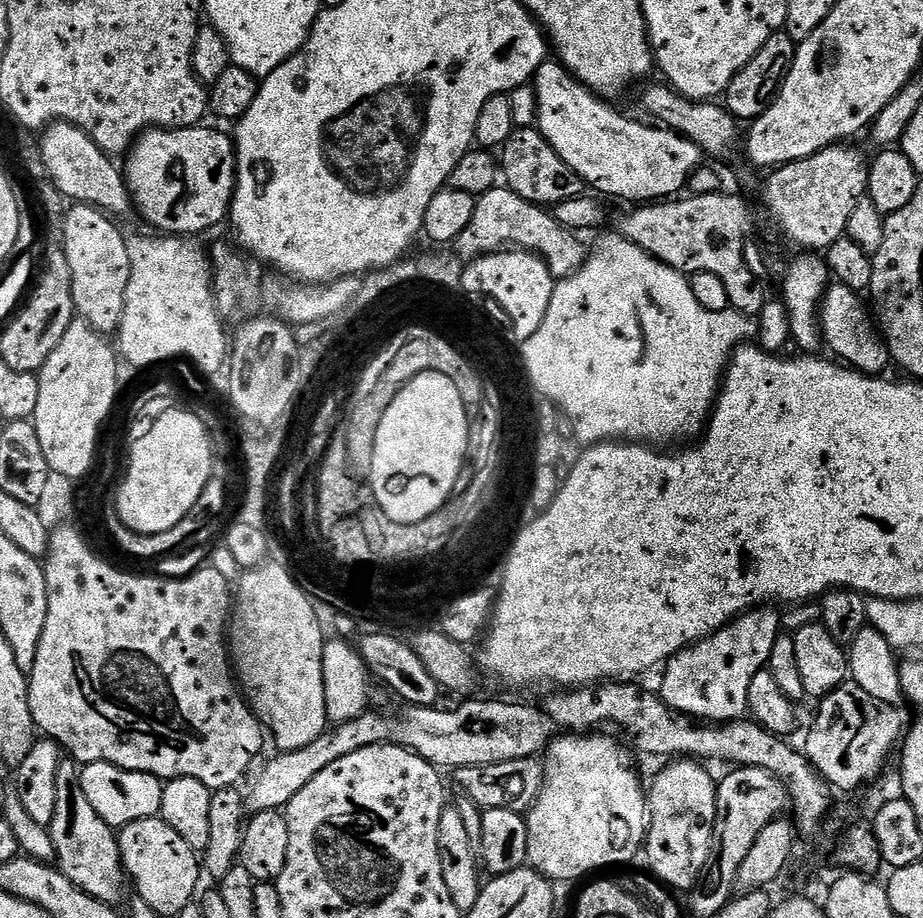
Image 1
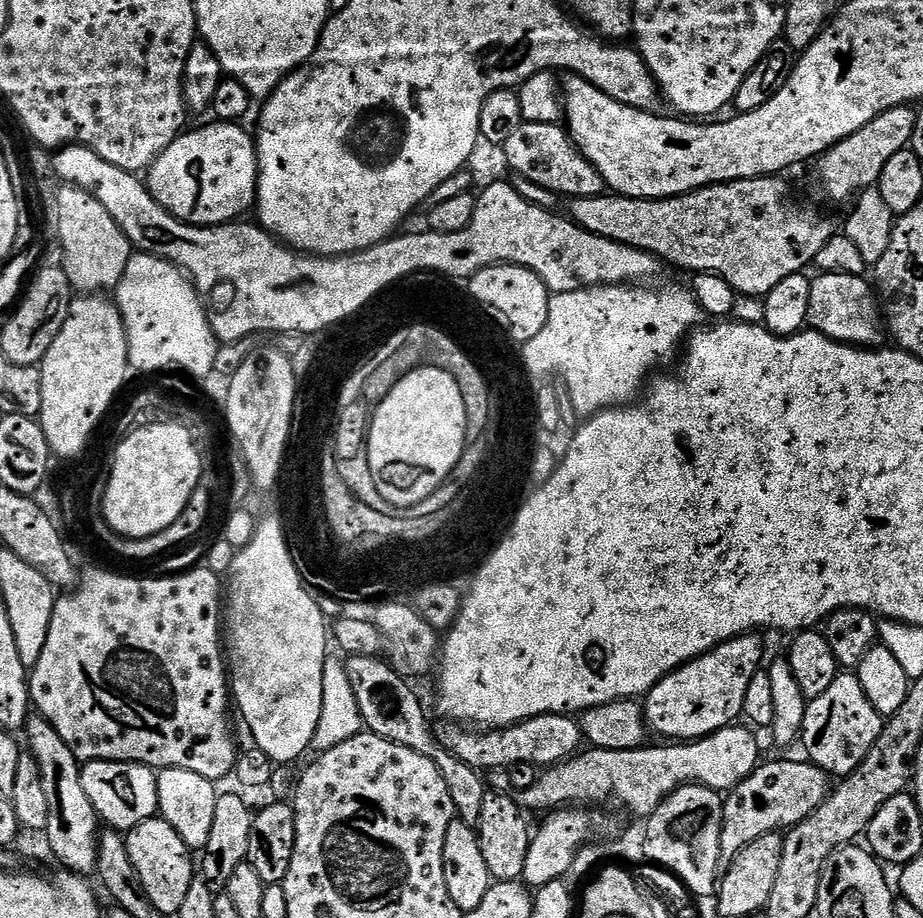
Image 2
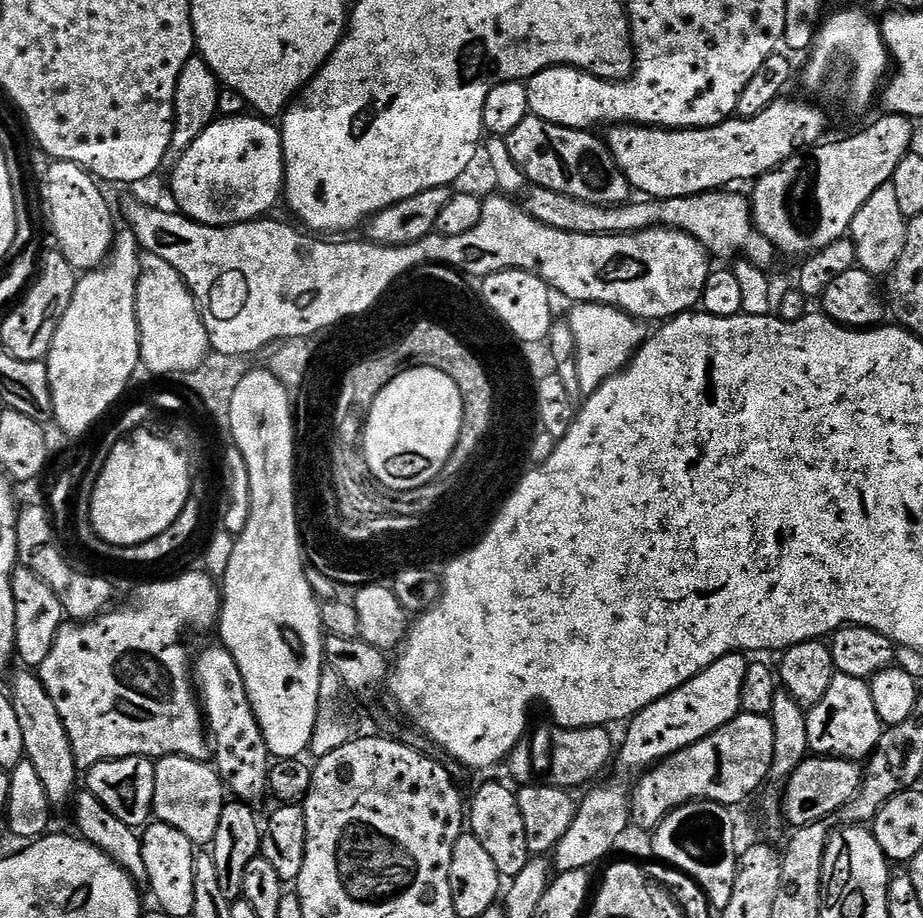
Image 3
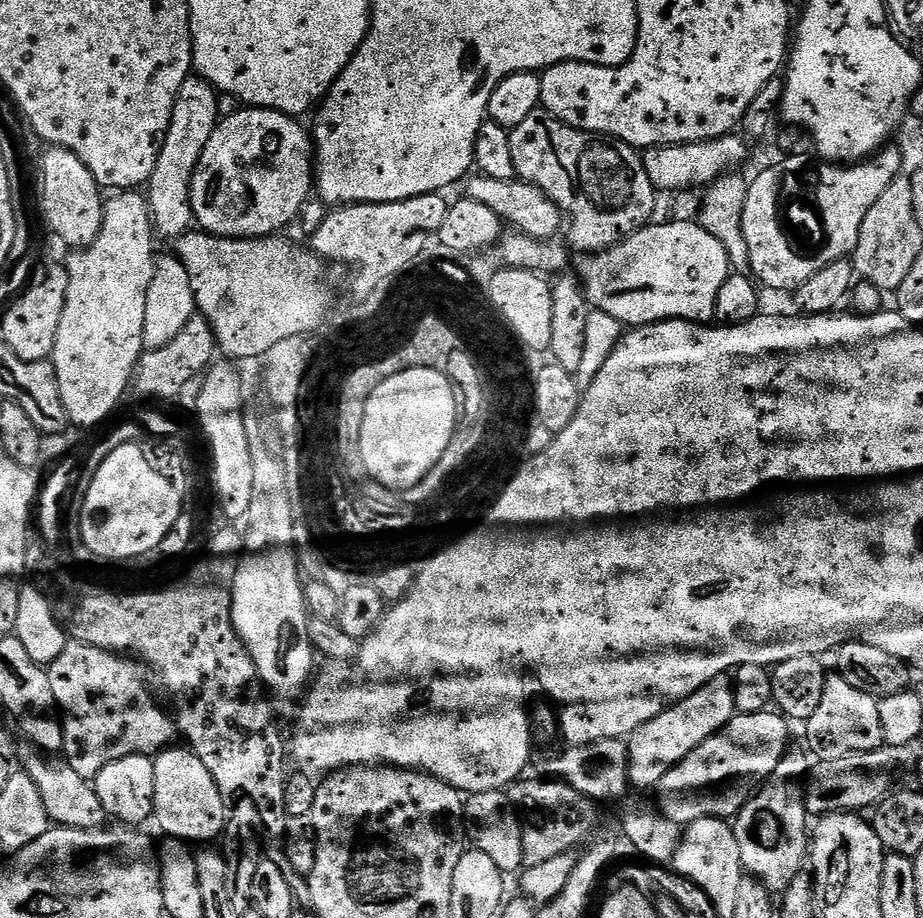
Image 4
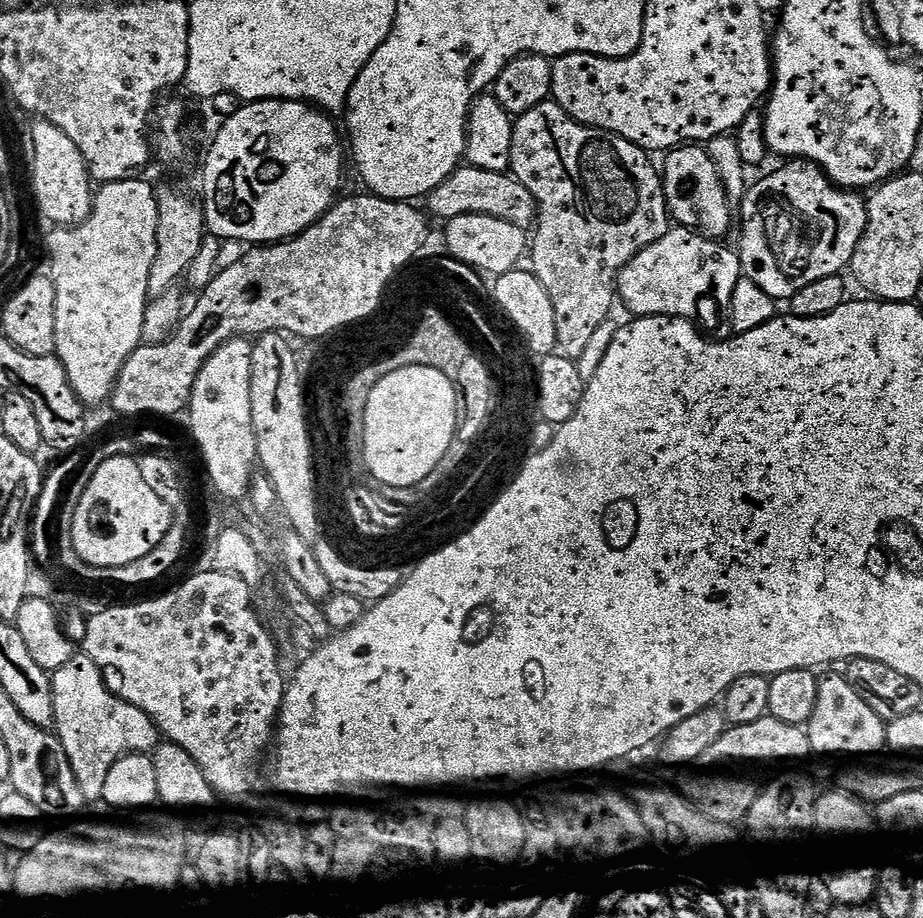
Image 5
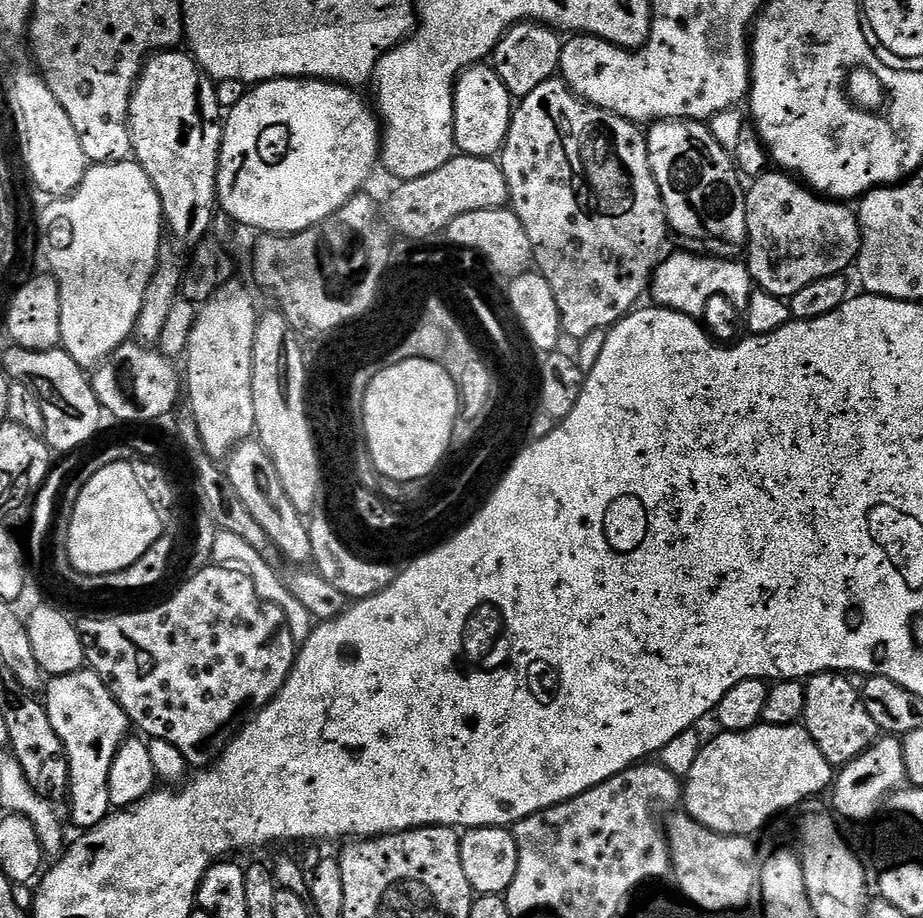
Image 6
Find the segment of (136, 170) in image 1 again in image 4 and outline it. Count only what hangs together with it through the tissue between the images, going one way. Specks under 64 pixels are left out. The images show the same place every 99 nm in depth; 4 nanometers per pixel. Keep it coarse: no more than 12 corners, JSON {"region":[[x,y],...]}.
{"region":[[241,107],[190,186],[214,236],[285,231],[314,192],[299,119]]}

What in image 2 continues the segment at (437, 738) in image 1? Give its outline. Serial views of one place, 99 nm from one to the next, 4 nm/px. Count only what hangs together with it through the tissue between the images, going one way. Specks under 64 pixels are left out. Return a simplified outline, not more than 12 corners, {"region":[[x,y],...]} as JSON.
{"region":[[559,712],[509,728],[439,729],[444,749],[477,770],[551,766],[582,748]]}

